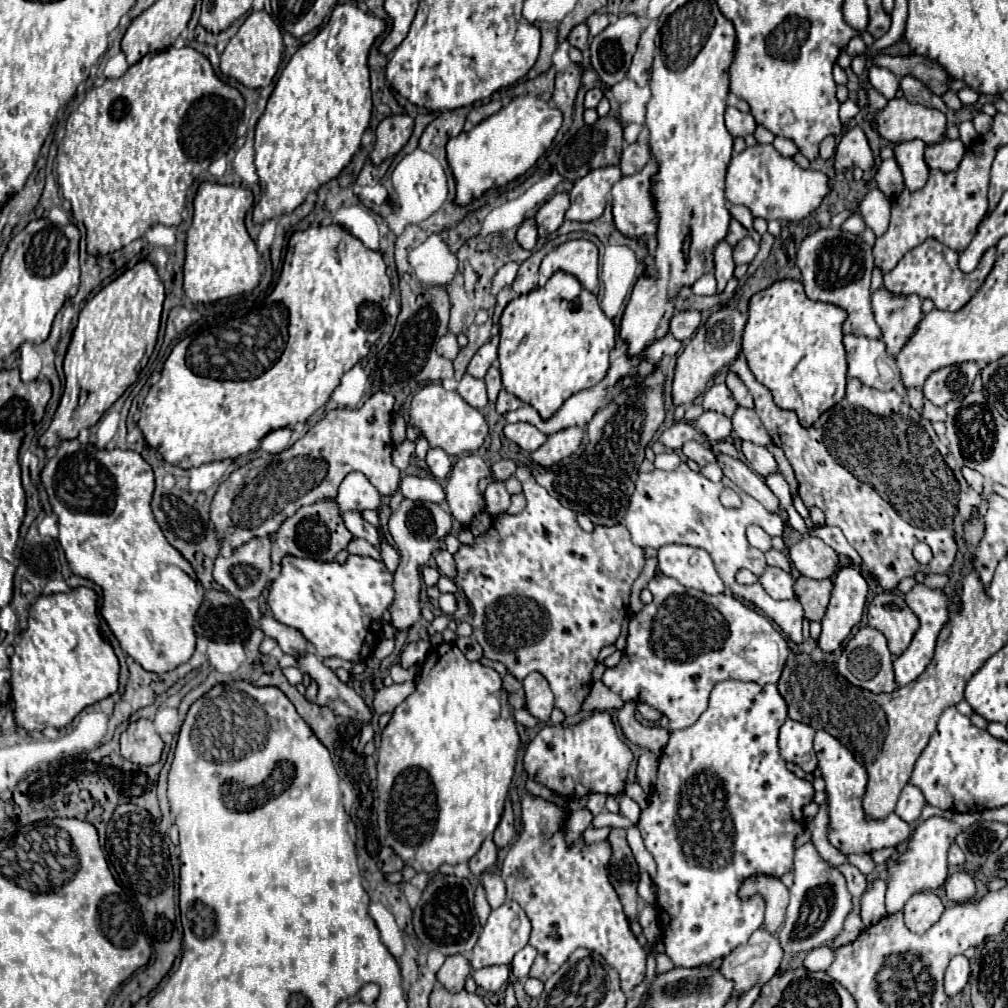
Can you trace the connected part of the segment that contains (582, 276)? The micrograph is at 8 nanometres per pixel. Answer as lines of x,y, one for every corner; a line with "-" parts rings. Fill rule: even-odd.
568,240
548,252
540,264
542,282
558,270
576,276
588,292
598,294
598,248
594,242

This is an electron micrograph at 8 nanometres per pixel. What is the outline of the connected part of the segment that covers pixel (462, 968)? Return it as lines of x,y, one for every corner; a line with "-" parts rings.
448,956
442,968
438,970
436,978
448,992
460,992
464,988
464,982
470,974
472,966
464,956

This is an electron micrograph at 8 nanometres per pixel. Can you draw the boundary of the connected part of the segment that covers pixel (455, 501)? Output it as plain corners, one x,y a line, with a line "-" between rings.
474,454
464,456
454,464
446,482
446,504
458,524
468,526
470,520
484,508
484,496
478,492
478,480
488,474
490,468

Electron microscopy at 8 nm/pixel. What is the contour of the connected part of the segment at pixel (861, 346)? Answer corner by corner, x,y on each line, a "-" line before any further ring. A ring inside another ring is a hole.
844,336
848,354
848,378
858,378
862,384
876,390
894,390
900,384
896,360
886,356
882,340
866,336

